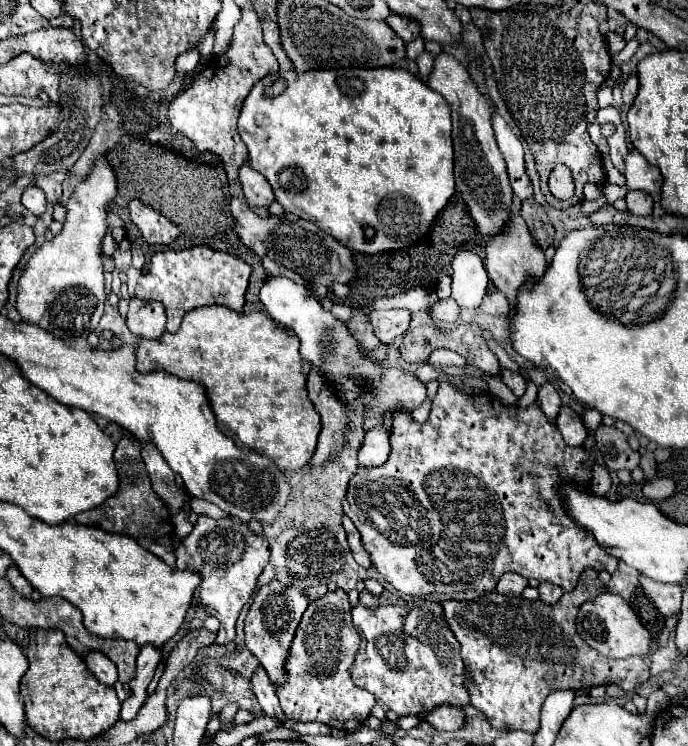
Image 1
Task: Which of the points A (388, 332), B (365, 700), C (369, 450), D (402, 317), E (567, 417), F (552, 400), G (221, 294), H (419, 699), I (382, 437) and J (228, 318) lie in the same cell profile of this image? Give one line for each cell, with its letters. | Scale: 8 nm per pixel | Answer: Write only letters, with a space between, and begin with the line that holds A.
A D
B
C I
E
F
G
H
J

